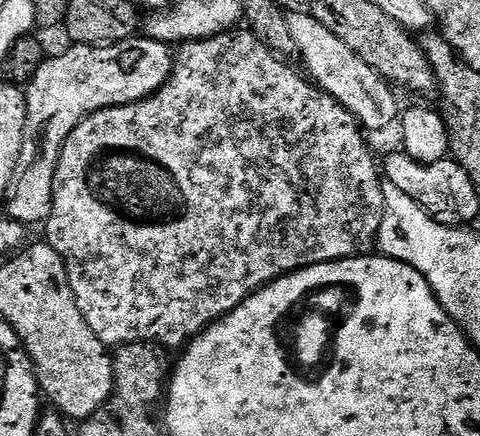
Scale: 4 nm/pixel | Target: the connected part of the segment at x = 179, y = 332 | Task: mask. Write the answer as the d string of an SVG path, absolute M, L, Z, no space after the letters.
M234 30L224 32L218 36L212 36L206 40L195 40L187 44L182 44L176 49L173 58L173 72L169 75L169 81L163 85L159 91L147 97L146 100L137 100L134 104L116 104L114 108L104 108L98 112L92 112L90 116L79 122L71 130L65 145L61 147L57 169L53 174L53 205L47 223L44 225L47 235L47 242L63 258L65 269L69 275L69 285L73 291L75 302L91 330L99 338L99 342L106 346L112 344L137 344L140 340L150 340L153 344L162 344L165 348L177 348L189 343L193 337L197 336L204 328L222 320L231 310L235 310L246 297L258 292L272 280L285 276L288 272L298 272L301 268L310 268L316 264L326 264L332 260L349 260L352 256L362 255L366 251L368 244L372 245L377 238L377 231L383 218L383 192L381 190L382 177L379 175L379 164L373 161L373 156L369 153L369 148L365 145L366 133L356 117L345 109L336 98L331 97L325 91L319 89L317 84L310 82L302 73L296 72L293 68L288 68L284 59L274 56L273 51L259 38L255 38L248 30Z

